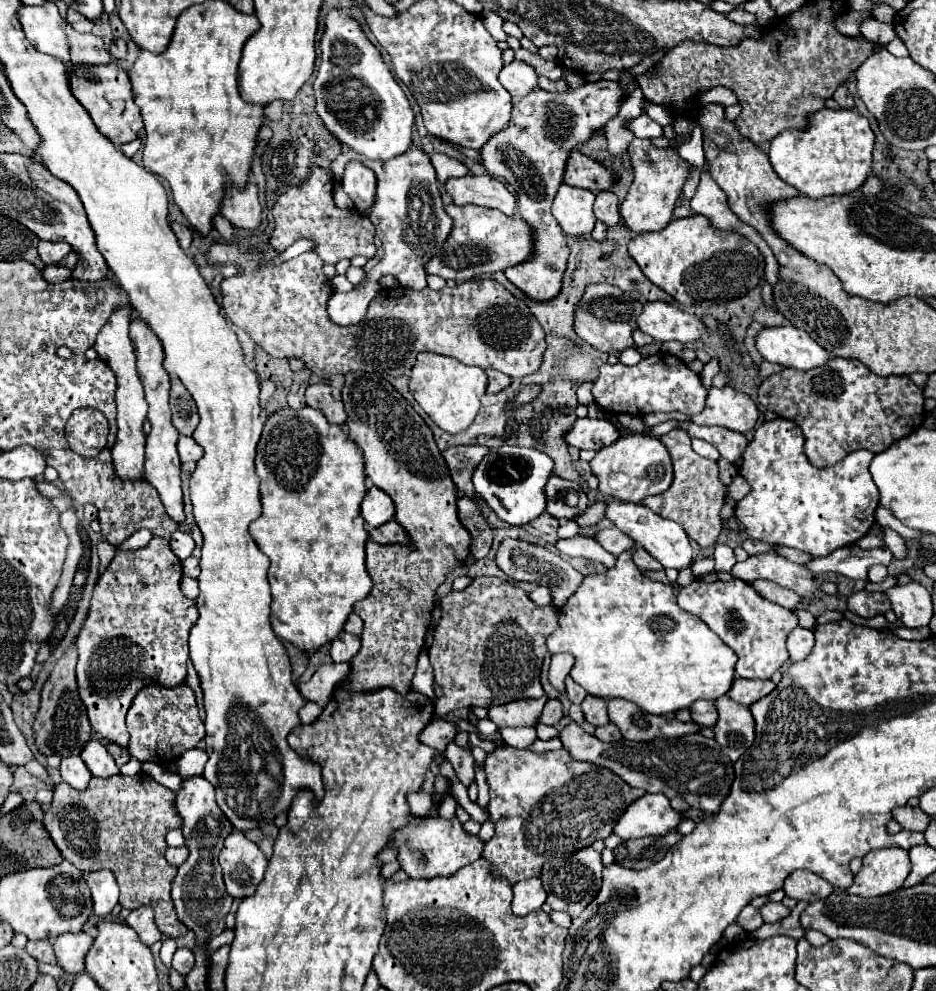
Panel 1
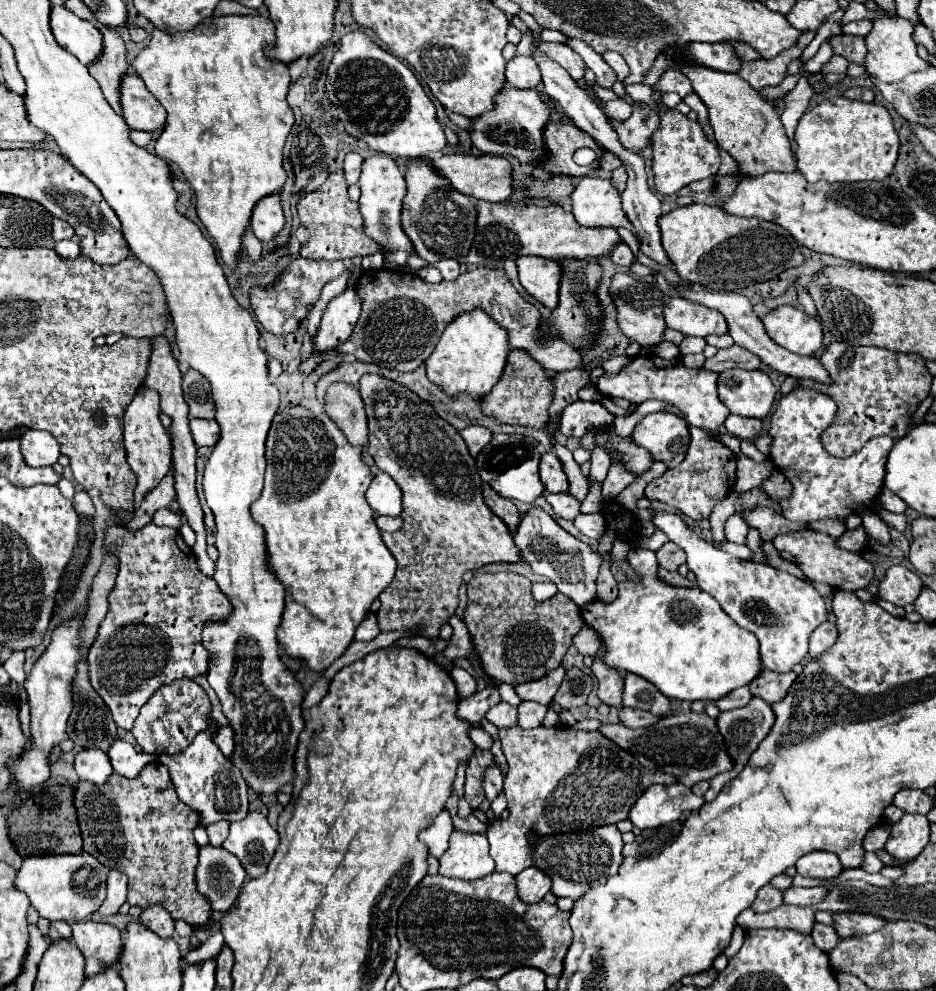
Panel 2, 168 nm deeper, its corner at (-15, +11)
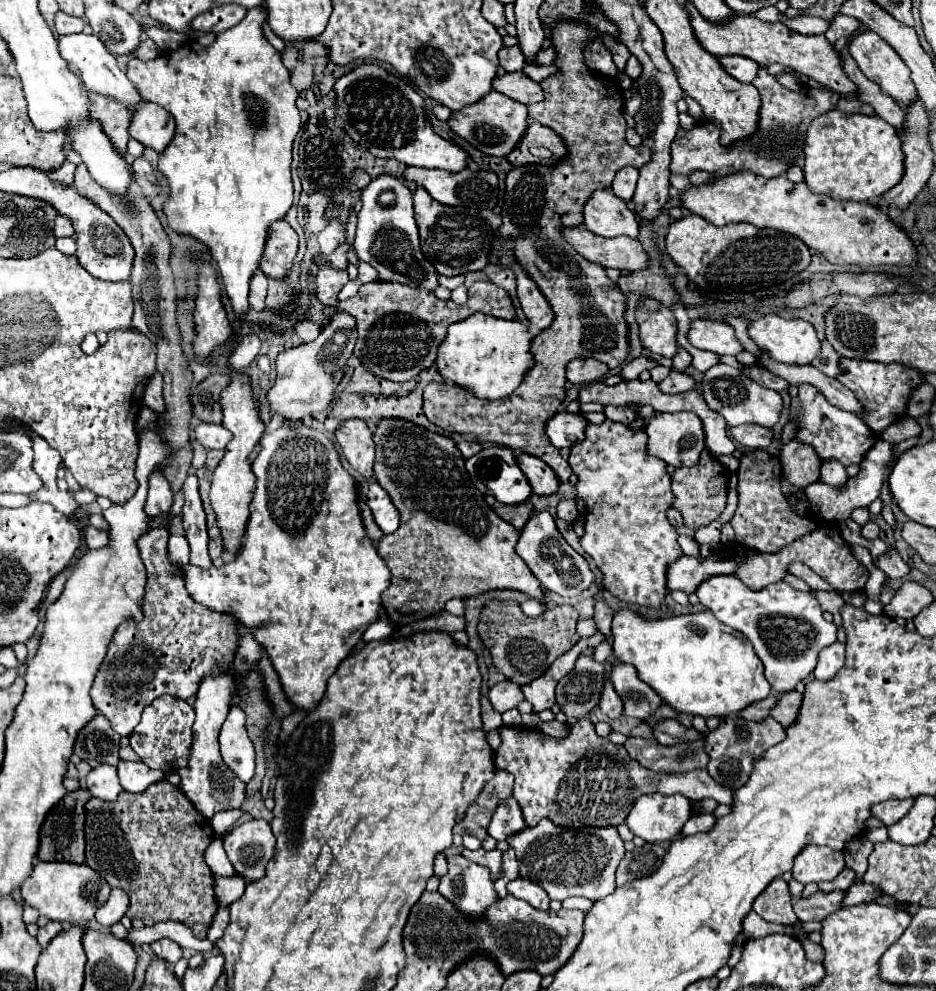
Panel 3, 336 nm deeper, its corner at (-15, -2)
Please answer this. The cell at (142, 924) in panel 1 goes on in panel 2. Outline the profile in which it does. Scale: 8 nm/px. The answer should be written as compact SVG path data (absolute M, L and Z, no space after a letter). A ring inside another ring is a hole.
M155 906L155 908L145 908L141 914L141 922L143 926L147 926L151 932L155 932L161 938L173 938L175 926L173 926L173 918L167 916L167 912L163 912L163 908Z

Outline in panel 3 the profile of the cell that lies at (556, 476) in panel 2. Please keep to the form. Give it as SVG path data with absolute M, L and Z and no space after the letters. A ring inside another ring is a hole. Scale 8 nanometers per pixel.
M519 453L517 461L519 461L521 471L527 475L535 495L547 497L547 495L557 493L559 479L557 479L557 475L553 473L553 469L549 465L545 465L539 457L533 457L533 455L527 455L527 453Z

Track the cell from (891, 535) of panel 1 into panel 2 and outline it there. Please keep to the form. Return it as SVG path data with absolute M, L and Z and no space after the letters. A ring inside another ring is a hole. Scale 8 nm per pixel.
M883 488L881 490L881 494L879 494L879 502L881 502L881 506L885 508L885 510L889 510L889 512L895 512L895 514L903 514L905 512L905 504L899 500L899 496L895 496L893 492L889 492L887 488Z

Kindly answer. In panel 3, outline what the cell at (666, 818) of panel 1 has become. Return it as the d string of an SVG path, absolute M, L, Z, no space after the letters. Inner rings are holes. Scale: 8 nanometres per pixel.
M643 795L635 801L635 807L631 809L631 813L627 815L627 827L641 839L649 841L649 843L657 843L657 841L669 841L679 837L683 825L691 819L693 811L691 811L691 801L683 795Z

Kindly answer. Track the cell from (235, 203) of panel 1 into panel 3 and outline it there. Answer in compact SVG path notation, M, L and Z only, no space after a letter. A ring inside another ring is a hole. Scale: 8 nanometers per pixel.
M275 221L271 225L271 237L267 239L267 249L263 253L261 271L271 279L285 279L293 267L293 257L297 253L297 233L287 221Z

